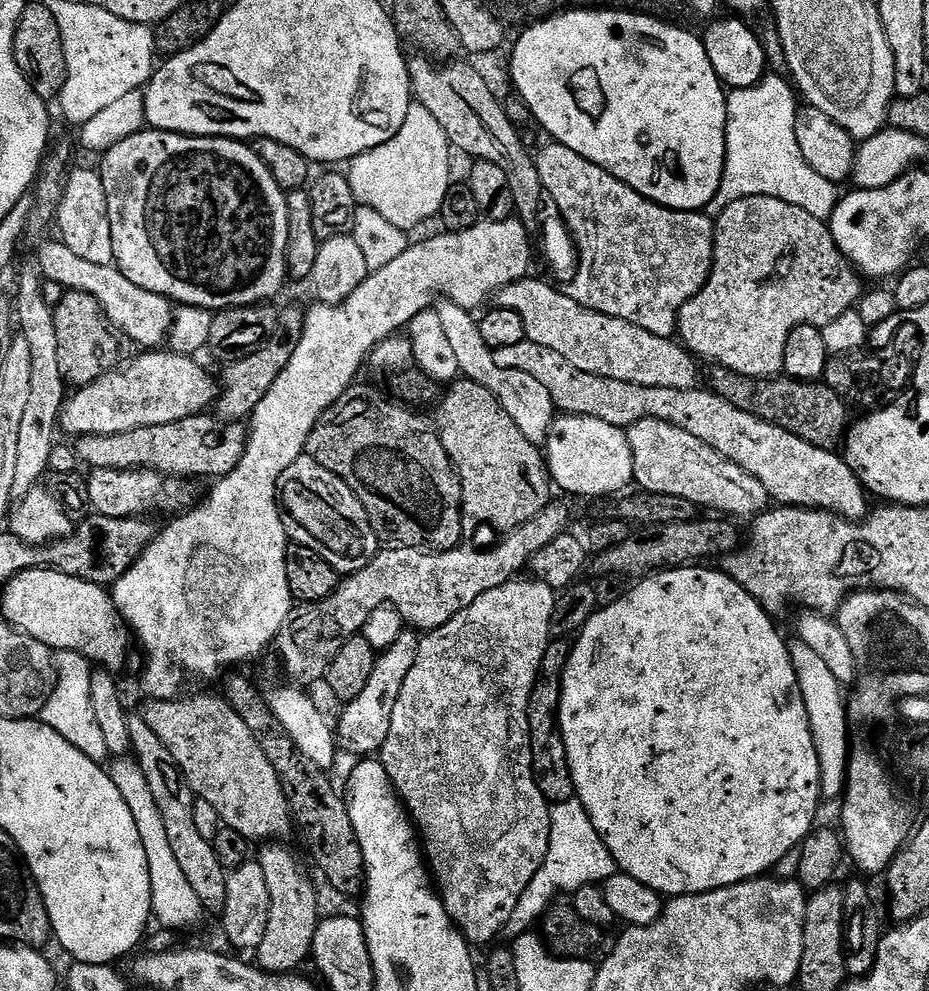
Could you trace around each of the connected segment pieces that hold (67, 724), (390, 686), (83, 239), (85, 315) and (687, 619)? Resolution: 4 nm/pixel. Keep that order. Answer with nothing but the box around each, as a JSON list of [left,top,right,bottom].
[[39,652,109,764],[334,630,421,758],[55,167,114,266],[54,291,133,389],[560,566,822,898]]

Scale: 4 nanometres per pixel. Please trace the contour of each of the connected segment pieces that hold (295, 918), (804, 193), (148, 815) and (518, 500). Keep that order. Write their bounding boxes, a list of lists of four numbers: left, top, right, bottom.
[[254,843,322,974],[707,74,838,221],[108,758,205,929],[434,378,554,534]]

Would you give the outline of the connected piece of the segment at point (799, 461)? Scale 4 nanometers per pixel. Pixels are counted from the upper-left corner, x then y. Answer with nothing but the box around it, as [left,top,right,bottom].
[492,338,870,522]

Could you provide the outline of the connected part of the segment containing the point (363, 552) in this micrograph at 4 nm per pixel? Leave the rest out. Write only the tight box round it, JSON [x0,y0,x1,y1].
[278,455,382,574]

